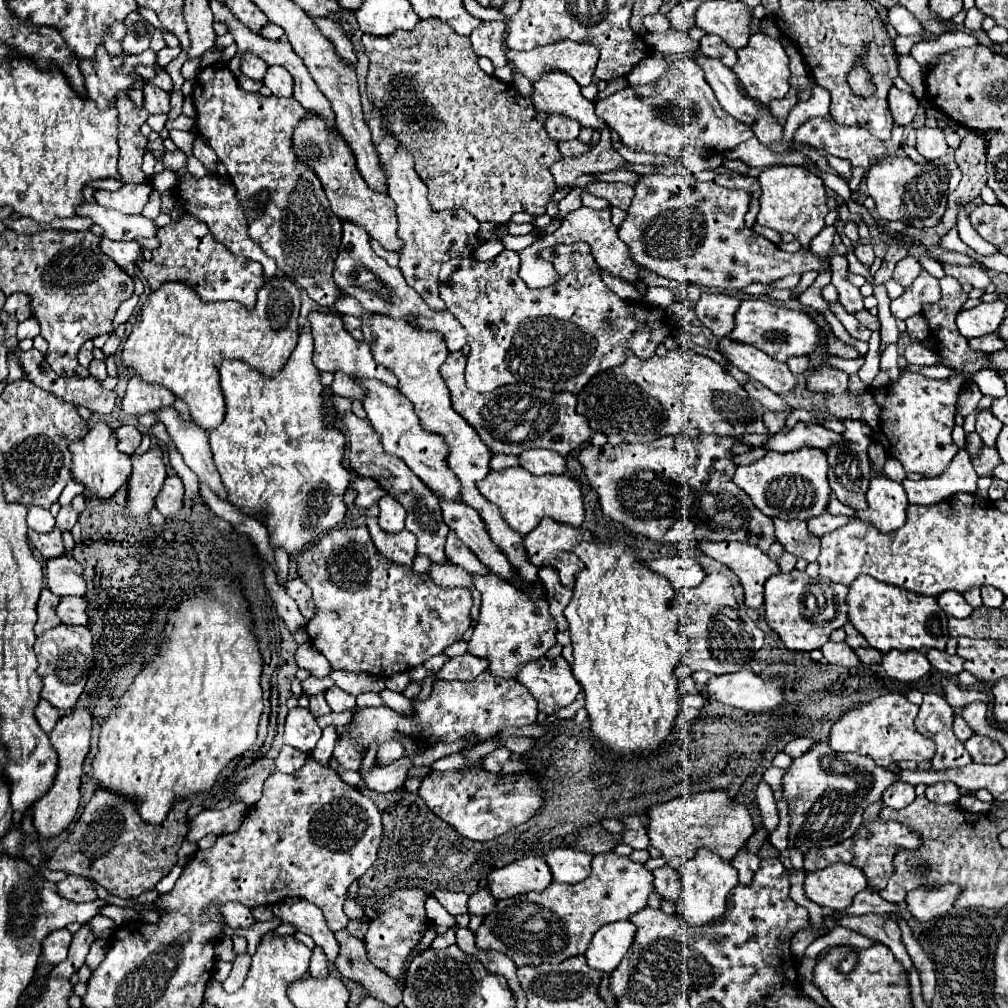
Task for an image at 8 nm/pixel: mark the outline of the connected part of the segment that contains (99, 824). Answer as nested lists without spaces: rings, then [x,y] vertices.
[[[97,790],[77,820],[75,830],[53,852],[47,868],[97,880],[109,894],[119,898],[135,898],[141,892],[153,890],[155,884],[177,864],[177,850],[181,848],[189,826],[189,806],[189,802],[177,802],[161,826],[149,826],[137,818],[133,806],[125,806],[115,794]]]

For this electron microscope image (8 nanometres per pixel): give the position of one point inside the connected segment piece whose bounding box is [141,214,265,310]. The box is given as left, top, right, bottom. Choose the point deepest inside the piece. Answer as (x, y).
(188, 254)

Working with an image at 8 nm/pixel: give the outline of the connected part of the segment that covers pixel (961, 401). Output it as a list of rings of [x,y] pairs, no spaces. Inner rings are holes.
[[[970,382],[966,384],[959,395],[957,402],[957,413],[966,417],[976,409],[979,400],[983,397],[978,386]]]

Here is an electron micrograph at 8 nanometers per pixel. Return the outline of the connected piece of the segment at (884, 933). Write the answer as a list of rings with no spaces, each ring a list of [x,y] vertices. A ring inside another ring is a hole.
[[[863,914],[863,916],[841,916],[837,920],[839,926],[845,926],[849,930],[855,930],[871,940],[879,940],[885,946],[889,946],[889,950],[893,952],[895,960],[899,960],[905,968],[905,974],[911,972],[913,962],[911,956],[901,940],[901,930],[897,926],[897,922],[893,922],[889,916],[879,916],[879,914]]]

